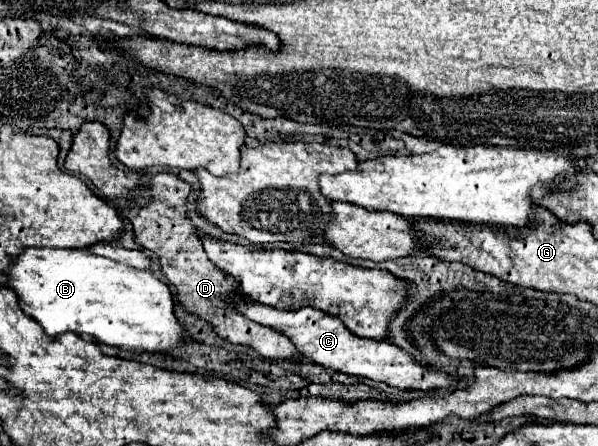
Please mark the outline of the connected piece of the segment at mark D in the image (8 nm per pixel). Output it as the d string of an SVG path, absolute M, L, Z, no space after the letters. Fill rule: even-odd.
M86 121L74 137L64 167L68 171L70 167L78 167L76 173L86 175L100 191L100 195L106 201L114 203L116 209L132 223L136 243L156 251L164 275L178 289L178 299L182 301L182 305L190 313L210 321L214 325L214 331L220 337L228 339L230 343L248 345L266 359L278 359L278 361L300 359L298 349L294 349L292 341L284 333L258 325L248 317L244 317L242 313L238 313L236 307L232 307L230 299L236 293L238 283L234 281L234 277L222 273L212 261L208 261L206 251L202 247L202 237L194 227L194 223L188 219L188 195L192 187L172 173L160 173L154 179L150 175L140 175L136 171L122 171L116 165L112 165L108 149L110 149L110 129L104 123Z

